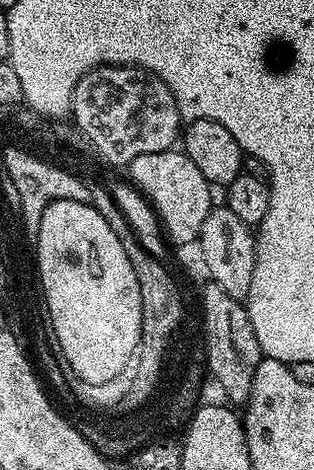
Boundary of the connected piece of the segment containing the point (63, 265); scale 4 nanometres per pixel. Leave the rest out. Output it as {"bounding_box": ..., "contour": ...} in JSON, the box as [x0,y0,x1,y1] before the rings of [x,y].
{"bounding_box":[40,200,142,386],"contour":[[[62,200],[46,205],[40,224],[42,282],[48,289],[50,315],[56,320],[56,330],[51,335],[64,344],[64,354],[72,360],[70,370],[80,372],[83,380],[89,380],[93,386],[119,381],[128,372],[127,363],[142,330],[142,298],[125,247],[118,234],[110,230],[110,222],[98,214],[93,204],[82,201]]]}

